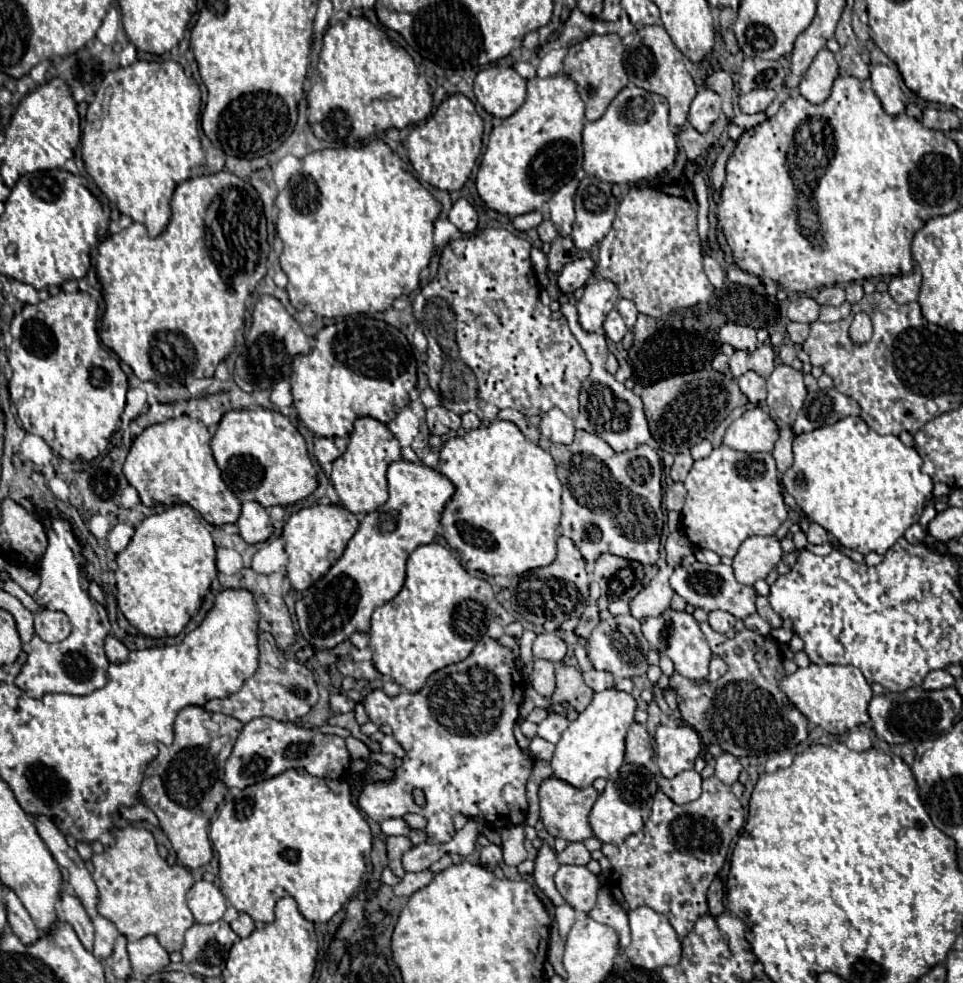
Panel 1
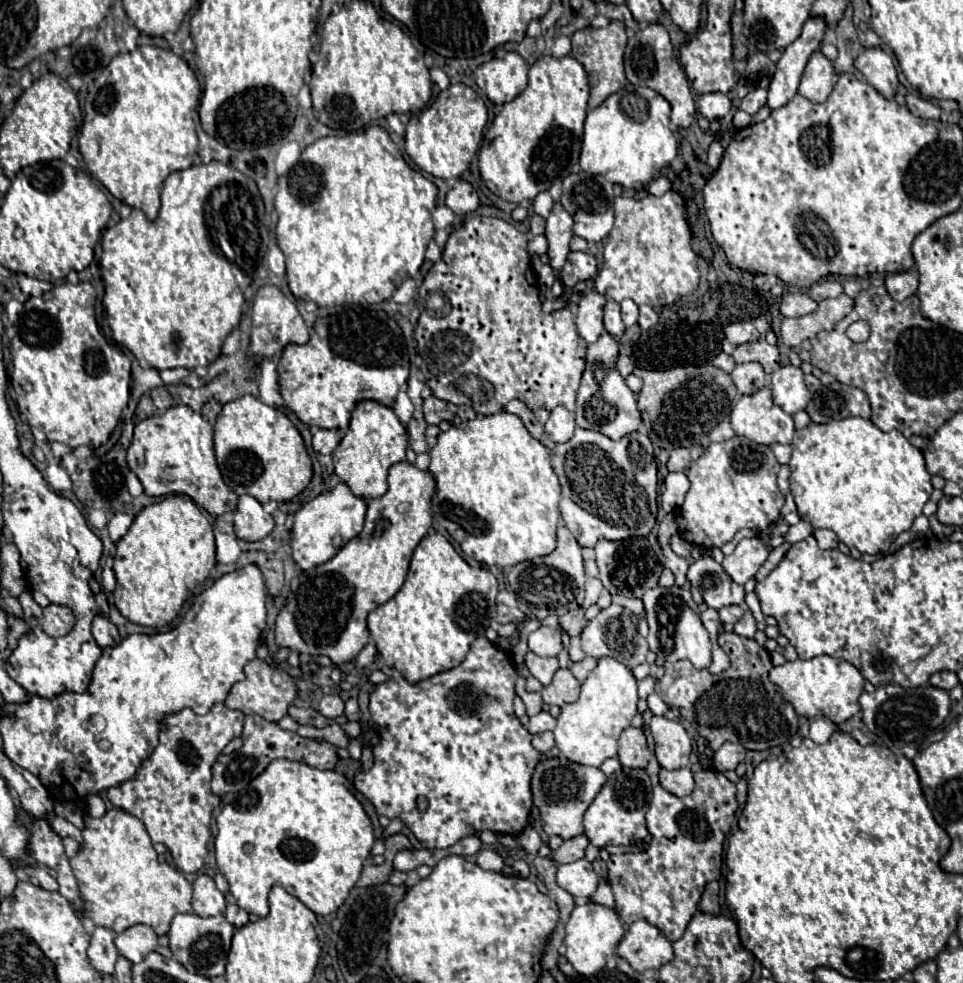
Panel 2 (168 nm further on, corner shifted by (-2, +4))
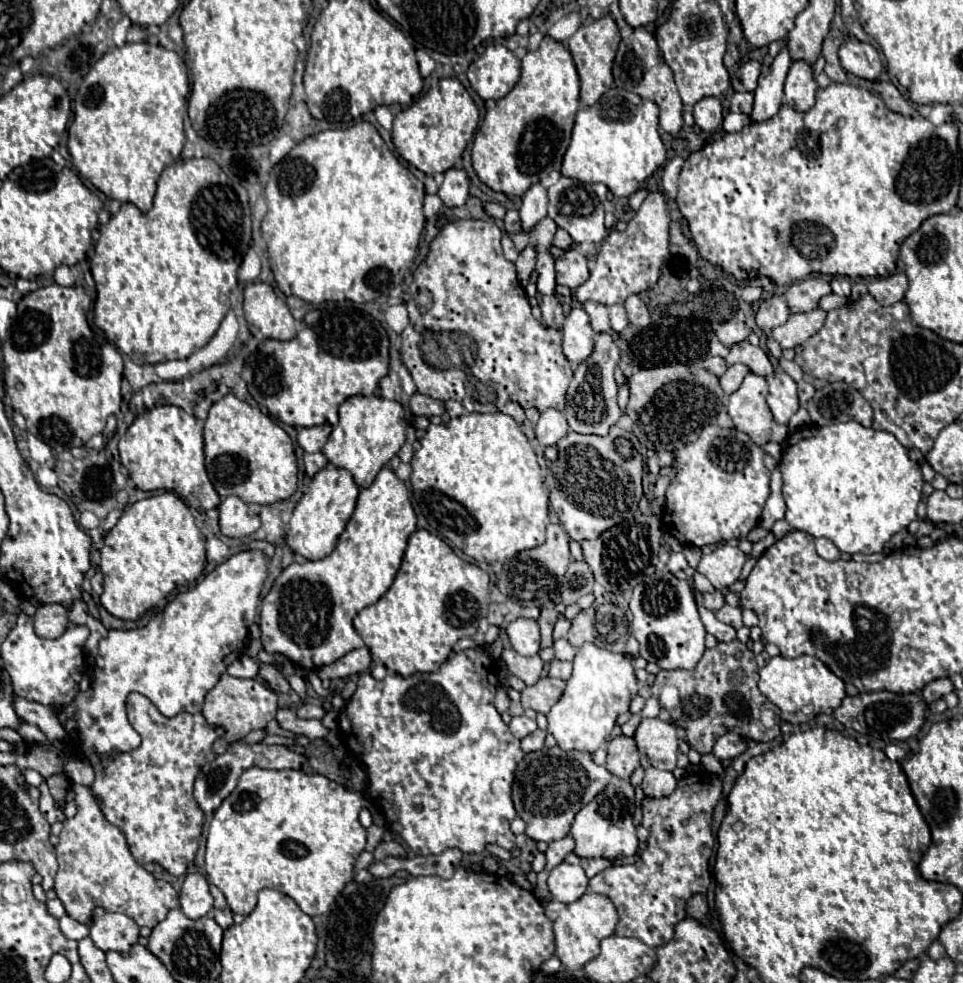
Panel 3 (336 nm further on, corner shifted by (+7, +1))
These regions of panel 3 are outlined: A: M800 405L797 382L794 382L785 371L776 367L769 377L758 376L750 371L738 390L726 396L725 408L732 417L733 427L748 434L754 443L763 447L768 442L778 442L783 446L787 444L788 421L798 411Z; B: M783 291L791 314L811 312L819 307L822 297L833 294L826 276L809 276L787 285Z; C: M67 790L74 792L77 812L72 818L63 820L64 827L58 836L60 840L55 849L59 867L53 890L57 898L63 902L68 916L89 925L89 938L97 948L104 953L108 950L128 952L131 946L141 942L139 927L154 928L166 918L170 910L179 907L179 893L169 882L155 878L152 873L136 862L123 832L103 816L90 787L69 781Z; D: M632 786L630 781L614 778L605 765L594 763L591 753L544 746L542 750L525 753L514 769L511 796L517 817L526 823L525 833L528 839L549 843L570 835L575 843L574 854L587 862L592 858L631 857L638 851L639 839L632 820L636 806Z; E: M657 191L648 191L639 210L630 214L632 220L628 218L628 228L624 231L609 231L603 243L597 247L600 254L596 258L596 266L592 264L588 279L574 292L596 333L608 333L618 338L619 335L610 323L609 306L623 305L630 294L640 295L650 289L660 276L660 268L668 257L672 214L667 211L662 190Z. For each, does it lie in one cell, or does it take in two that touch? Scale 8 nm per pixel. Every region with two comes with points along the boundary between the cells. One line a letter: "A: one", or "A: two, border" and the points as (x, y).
A: two, border (767, 377), (767, 406), (773, 419), (778, 423), (786, 425)
B: one
C: two, border (89, 924), (92, 911), (100, 906), (107, 911), (125, 913), (138, 927)
D: two, border (614, 778), (575, 814), (570, 825), (569, 834)
E: two, border (581, 303), (586, 300), (593, 300), (604, 303), (608, 307)

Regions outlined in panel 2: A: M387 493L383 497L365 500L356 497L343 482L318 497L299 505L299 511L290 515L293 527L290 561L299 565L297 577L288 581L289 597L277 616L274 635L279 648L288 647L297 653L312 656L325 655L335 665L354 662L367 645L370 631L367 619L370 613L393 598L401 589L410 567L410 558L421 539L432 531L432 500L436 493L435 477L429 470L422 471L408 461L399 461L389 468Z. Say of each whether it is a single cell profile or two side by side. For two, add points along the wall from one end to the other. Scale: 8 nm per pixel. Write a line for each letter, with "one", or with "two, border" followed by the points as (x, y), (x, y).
A: two, border (367, 501), (361, 530), (326, 561), (307, 570), (299, 571)

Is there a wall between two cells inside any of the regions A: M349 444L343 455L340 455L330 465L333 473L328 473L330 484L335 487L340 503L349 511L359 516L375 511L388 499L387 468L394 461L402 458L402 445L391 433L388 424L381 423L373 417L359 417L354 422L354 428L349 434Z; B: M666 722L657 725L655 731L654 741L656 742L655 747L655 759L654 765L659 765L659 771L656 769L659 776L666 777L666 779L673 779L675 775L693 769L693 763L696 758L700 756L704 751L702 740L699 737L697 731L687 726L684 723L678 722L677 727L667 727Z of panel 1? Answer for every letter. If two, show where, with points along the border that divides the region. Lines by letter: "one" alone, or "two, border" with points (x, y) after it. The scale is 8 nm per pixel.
A: one
B: one

